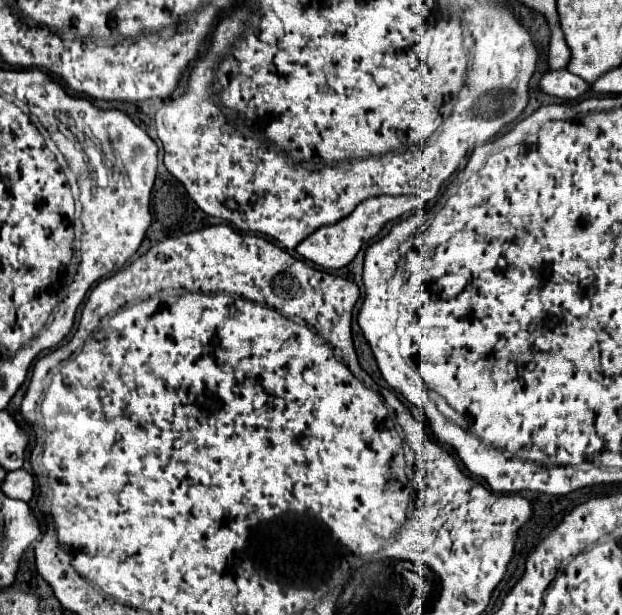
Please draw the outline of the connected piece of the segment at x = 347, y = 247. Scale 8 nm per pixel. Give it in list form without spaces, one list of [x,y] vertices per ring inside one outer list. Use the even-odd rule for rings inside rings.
[[[379,195],[379,197],[369,197],[365,201],[361,201],[351,215],[347,215],[345,219],[333,223],[333,225],[325,225],[319,227],[319,231],[315,231],[313,235],[307,235],[299,245],[297,245],[297,253],[307,259],[313,261],[319,267],[325,269],[339,269],[349,265],[355,255],[359,253],[359,249],[363,247],[363,243],[367,243],[369,239],[373,239],[381,227],[387,221],[393,221],[397,217],[403,217],[405,213],[413,213],[415,209],[423,209],[425,203],[419,197],[389,197],[389,195]]]

